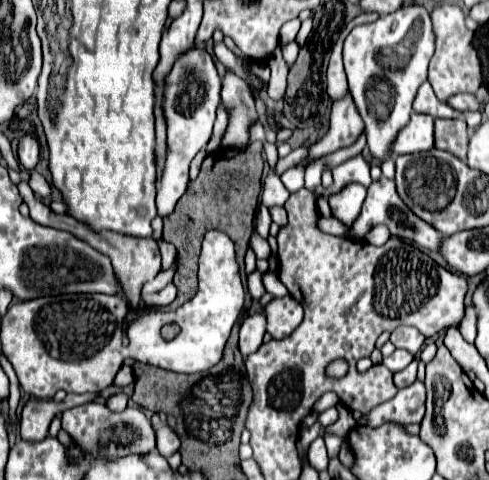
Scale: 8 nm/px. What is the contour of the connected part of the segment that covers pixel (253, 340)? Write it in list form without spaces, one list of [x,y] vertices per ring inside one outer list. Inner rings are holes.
[[[263,313],[249,315],[239,329],[239,349],[243,357],[259,349],[259,345],[263,343],[263,335],[265,335],[265,315]]]

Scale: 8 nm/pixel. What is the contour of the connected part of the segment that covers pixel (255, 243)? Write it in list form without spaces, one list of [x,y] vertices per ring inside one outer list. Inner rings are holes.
[[[253,233],[249,243],[256,255],[259,255],[259,257],[269,257],[269,253],[271,253],[271,251],[269,251],[269,243],[267,243],[261,235]]]

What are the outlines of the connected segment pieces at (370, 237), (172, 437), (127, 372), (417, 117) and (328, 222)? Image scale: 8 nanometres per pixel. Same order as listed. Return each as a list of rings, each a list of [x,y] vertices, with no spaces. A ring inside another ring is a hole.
[[[384,225],[374,226],[365,236],[365,241],[371,245],[381,246],[390,238],[390,231]]]
[[[163,425],[161,429],[157,429],[157,451],[163,457],[169,457],[177,449],[179,449],[179,437],[177,437],[177,433],[169,425]]]
[[[123,365],[115,377],[115,387],[125,387],[133,383],[133,371],[129,365]]]
[[[413,113],[409,123],[397,133],[395,141],[391,143],[391,155],[397,157],[429,149],[433,149],[433,117]]]
[[[320,216],[318,227],[321,231],[335,236],[342,236],[349,232],[349,229],[335,217],[325,218]]]

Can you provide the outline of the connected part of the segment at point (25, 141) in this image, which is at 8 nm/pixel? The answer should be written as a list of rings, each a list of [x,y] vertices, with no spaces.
[[[23,135],[19,139],[17,159],[19,159],[21,167],[25,167],[27,171],[35,169],[35,165],[39,163],[39,143],[37,143],[37,139],[33,135]]]

